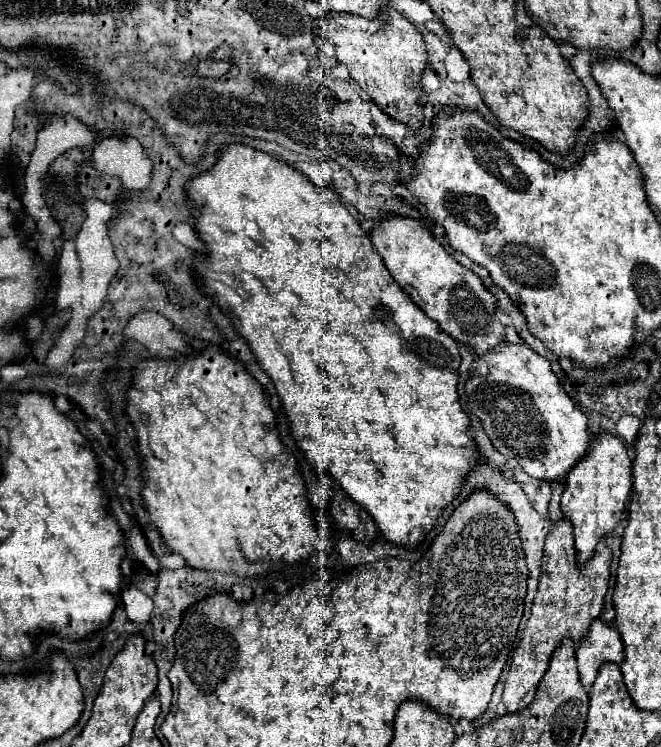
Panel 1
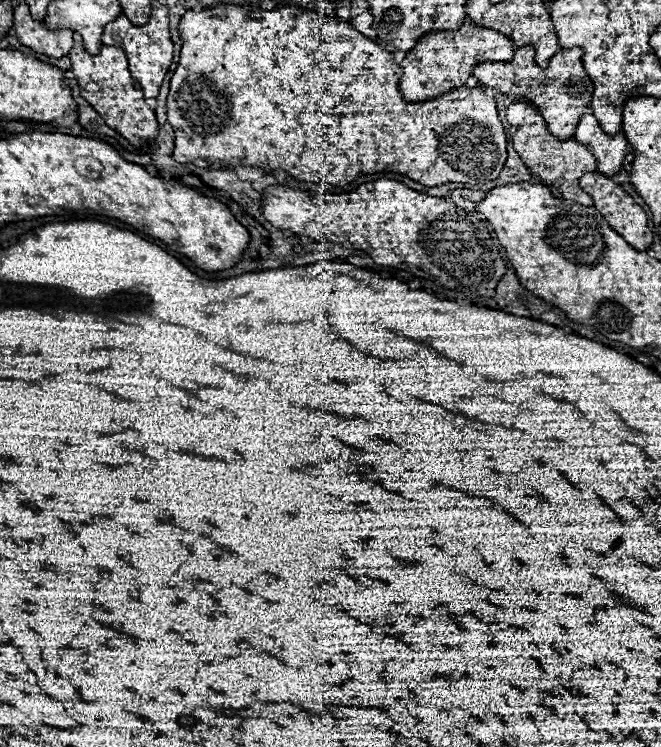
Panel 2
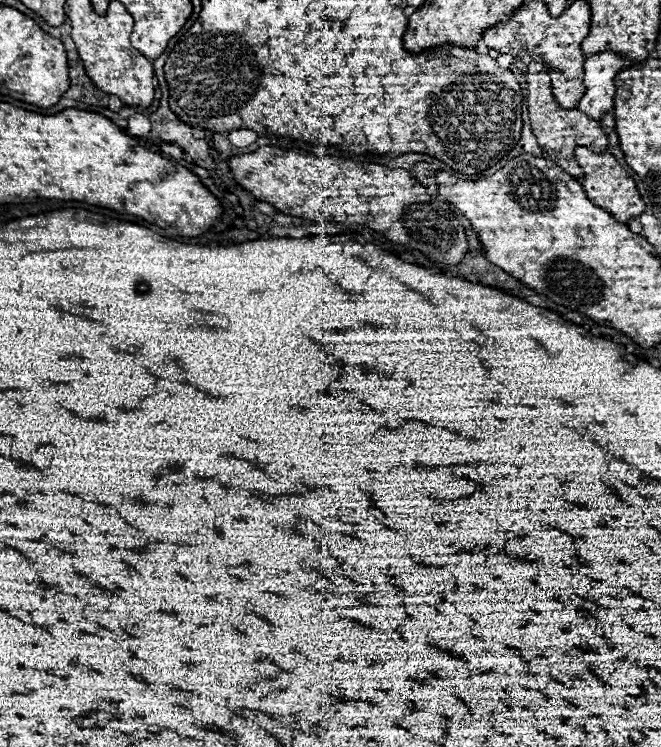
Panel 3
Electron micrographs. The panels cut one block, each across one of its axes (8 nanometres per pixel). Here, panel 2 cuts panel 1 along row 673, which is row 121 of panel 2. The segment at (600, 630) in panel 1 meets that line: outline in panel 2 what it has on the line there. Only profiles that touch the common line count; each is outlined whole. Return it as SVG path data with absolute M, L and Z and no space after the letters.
M586 112L580 118L574 138L592 150L592 154L598 160L598 172L606 174L606 176L614 176L622 168L624 156L630 152L630 144L626 140L624 132L618 132L614 136L606 134L600 128L594 114L590 114L590 112Z

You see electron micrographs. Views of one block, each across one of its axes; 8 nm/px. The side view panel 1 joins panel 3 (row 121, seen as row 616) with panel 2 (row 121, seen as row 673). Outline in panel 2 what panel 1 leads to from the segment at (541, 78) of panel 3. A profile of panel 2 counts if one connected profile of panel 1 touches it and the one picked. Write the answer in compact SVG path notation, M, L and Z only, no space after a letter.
M514 102L506 108L506 120L510 124L510 138L514 144L514 150L520 154L522 162L530 168L532 174L536 174L540 178L542 184L546 184L554 196L562 198L562 200L572 200L584 206L592 206L592 196L586 194L580 186L578 180L582 174L586 172L594 172L596 170L596 158L594 154L582 146L576 140L558 140L556 136L552 136L548 132L548 126L542 118L542 114L526 104L526 102Z

